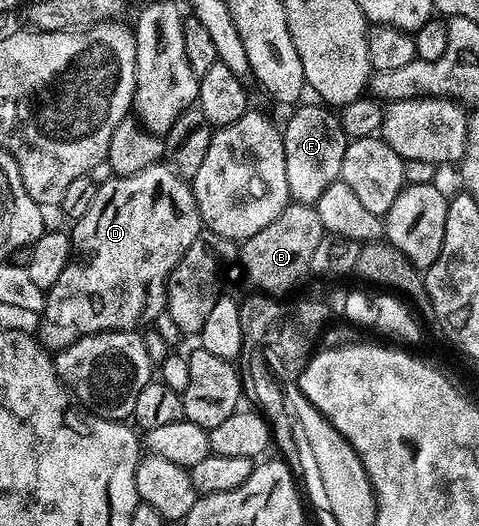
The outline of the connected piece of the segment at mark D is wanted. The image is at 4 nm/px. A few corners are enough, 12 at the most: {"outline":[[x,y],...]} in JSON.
{"outline":[[170,165],[98,183],[48,352],[154,323],[204,225]]}

